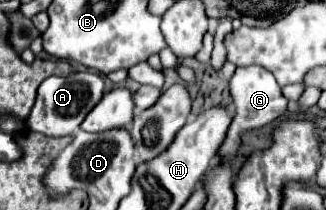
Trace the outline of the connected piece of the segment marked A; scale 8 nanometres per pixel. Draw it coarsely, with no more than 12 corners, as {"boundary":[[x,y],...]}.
{"boundary":[[96,73],[48,77],[26,121],[72,135],[104,95]]}

